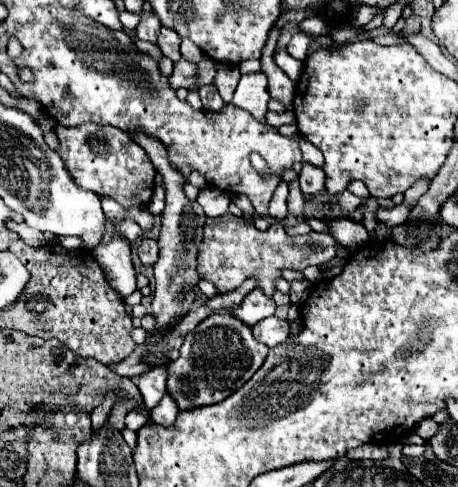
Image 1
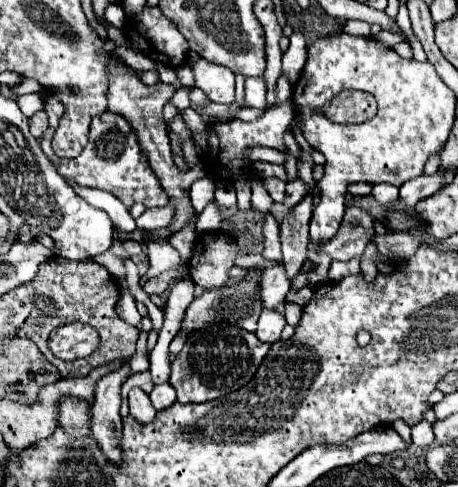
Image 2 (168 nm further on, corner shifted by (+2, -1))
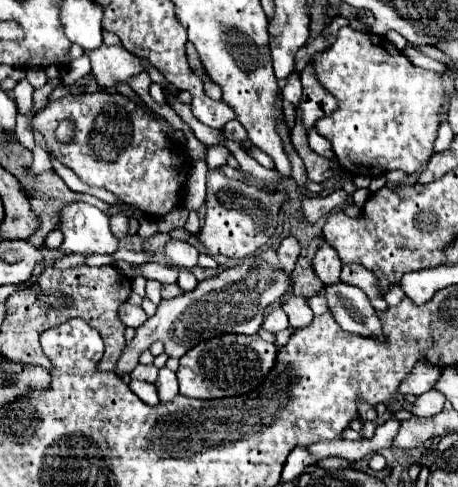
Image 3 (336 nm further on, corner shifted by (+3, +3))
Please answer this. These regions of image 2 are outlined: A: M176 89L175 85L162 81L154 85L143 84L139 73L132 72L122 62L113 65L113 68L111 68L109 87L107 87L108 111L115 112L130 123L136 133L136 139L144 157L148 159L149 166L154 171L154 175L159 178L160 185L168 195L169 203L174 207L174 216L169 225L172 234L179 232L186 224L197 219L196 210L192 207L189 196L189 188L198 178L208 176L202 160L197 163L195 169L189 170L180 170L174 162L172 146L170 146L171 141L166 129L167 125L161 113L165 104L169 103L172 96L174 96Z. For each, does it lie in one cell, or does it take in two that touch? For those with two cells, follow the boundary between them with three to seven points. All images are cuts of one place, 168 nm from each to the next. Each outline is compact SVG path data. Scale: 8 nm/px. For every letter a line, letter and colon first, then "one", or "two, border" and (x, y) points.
A: one

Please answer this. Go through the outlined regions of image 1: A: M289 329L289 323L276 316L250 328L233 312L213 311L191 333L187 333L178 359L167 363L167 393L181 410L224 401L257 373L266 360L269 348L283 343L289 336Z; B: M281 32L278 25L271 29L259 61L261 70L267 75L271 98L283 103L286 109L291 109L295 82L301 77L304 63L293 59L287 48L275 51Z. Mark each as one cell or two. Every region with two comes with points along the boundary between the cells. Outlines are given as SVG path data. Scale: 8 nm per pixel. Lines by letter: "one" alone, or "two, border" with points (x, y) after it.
A: two, border (251, 328), (252, 335), (269, 347)
B: two, border (275, 51), (273, 60), (294, 82)

